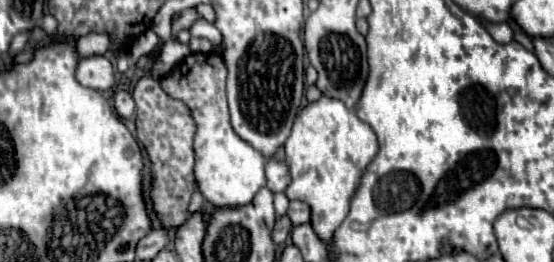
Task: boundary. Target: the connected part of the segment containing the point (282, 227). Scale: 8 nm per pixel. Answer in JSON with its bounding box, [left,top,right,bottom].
[272,215,292,245]

